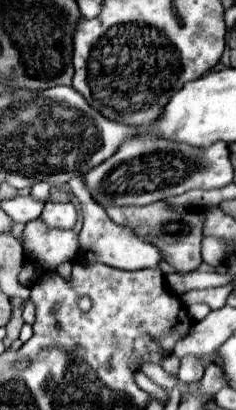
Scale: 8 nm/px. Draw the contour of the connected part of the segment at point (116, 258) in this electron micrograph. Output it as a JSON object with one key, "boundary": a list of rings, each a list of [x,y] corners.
{"boundary":[[[73,178],[69,182],[71,192],[79,198],[81,202],[81,210],[83,210],[83,228],[79,234],[79,242],[83,246],[83,250],[79,250],[79,262],[101,262],[113,268],[121,268],[121,270],[139,270],[139,268],[159,268],[163,254],[151,244],[147,242],[143,236],[135,234],[129,226],[119,226],[115,222],[111,222],[111,218],[105,214],[105,210],[91,202],[91,196],[87,194],[85,186],[83,186],[83,178]]]}

